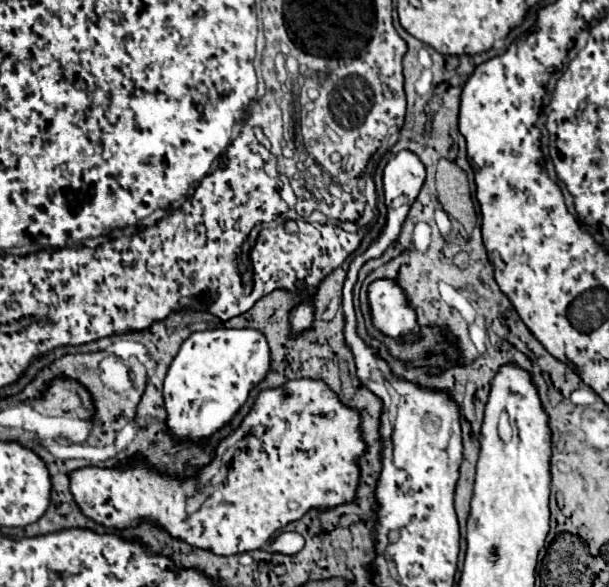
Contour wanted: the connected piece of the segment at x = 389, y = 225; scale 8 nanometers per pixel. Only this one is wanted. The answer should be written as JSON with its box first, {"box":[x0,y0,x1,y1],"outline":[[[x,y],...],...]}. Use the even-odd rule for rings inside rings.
{"box":[363,150,425,262],"outline":[[[403,150],[403,152],[395,154],[395,156],[387,162],[387,166],[385,166],[385,170],[383,170],[383,190],[385,190],[387,220],[385,220],[385,226],[381,228],[377,240],[363,252],[363,262],[369,260],[369,258],[375,258],[375,256],[379,256],[379,254],[383,254],[383,250],[397,240],[399,230],[401,230],[401,224],[405,222],[407,212],[409,212],[411,204],[415,202],[421,186],[423,186],[423,180],[425,180],[425,166],[423,166],[423,162],[421,162],[413,152]]]}

